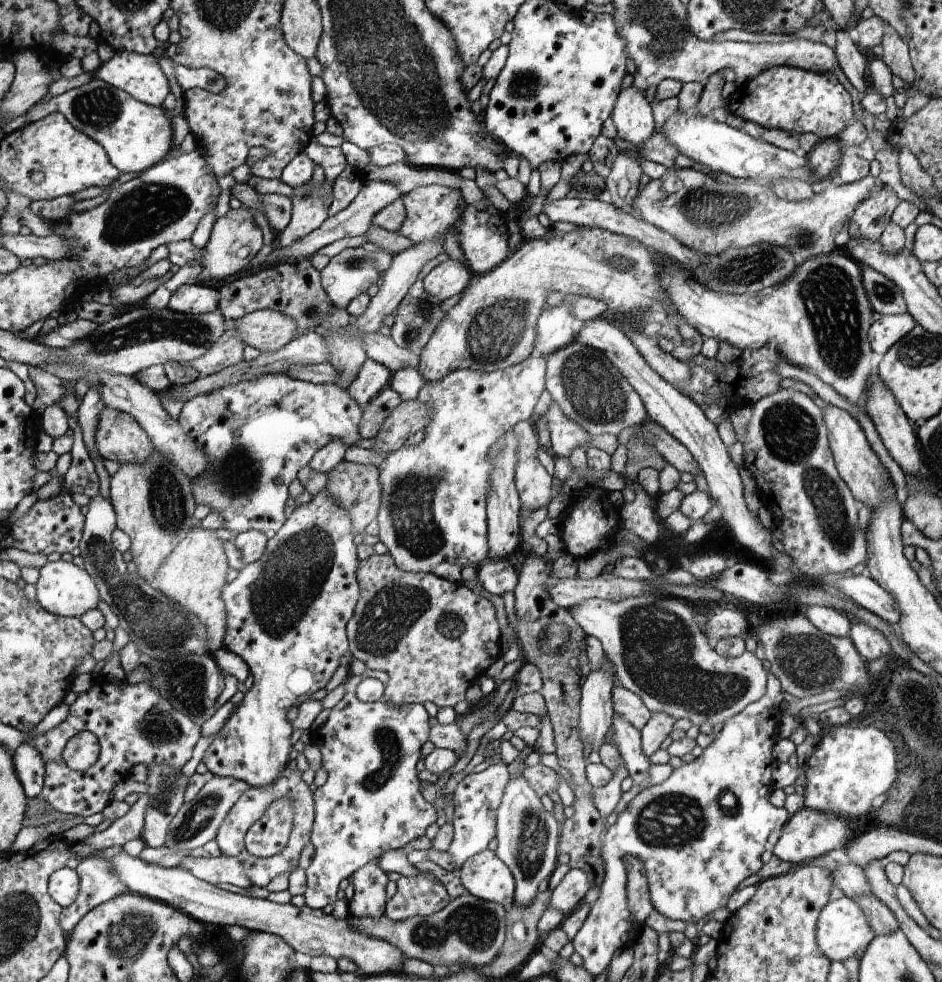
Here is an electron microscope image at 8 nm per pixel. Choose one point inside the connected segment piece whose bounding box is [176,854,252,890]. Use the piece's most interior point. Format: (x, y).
(214, 870)

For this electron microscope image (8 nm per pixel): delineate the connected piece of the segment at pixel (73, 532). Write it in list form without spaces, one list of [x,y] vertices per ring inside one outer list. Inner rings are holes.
[[[68,492],[58,493],[48,500],[40,500],[34,503],[30,510],[9,526],[8,535],[14,540],[13,547],[28,552],[43,552],[45,555],[51,552],[66,554],[74,548],[78,548],[85,525],[85,516],[80,511]]]

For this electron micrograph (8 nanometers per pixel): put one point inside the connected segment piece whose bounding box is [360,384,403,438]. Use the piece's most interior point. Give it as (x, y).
(384, 403)

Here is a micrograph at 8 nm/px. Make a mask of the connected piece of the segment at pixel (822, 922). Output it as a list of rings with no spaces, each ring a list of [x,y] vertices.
[[[842,897],[830,901],[821,911],[816,924],[816,940],[820,944],[820,950],[832,961],[843,961],[852,956],[862,956],[870,942],[876,938],[868,916],[862,912],[862,906],[850,897]]]

